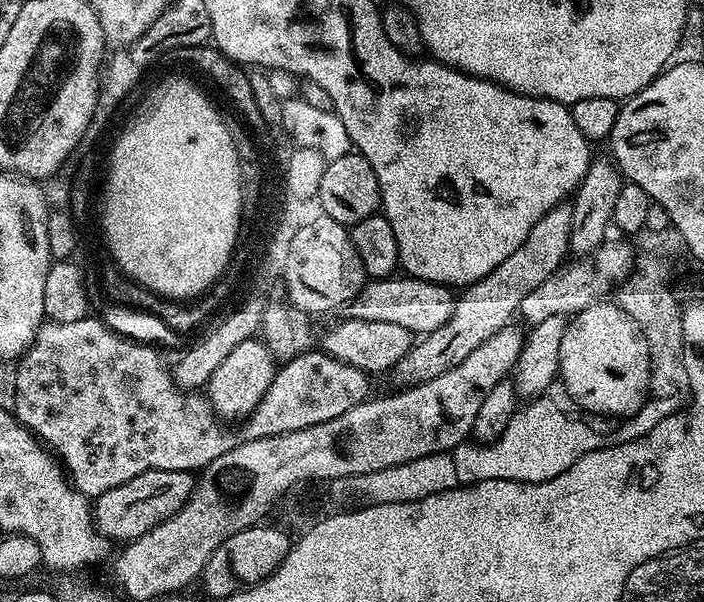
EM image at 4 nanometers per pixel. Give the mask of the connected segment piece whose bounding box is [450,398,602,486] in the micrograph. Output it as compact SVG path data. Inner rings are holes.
M532 398L525 406L517 407L514 418L502 430L497 440L489 444L465 442L452 449L454 467L461 486L477 484L487 480L505 480L506 482L526 482L541 484L566 474L578 458L598 450L602 446L600 436L584 420L575 420L567 416L554 401L549 398Z

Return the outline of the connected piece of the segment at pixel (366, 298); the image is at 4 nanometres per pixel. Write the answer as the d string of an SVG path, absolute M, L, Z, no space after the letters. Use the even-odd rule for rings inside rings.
M393 274L369 279L356 299L347 305L346 312L353 320L398 322L398 326L406 326L413 334L427 334L450 322L455 305L456 296L449 285L418 280L407 274Z

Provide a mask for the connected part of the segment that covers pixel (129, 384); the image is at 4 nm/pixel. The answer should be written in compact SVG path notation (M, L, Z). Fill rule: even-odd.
M85 318L78 322L48 320L41 324L34 342L24 351L23 356L15 361L16 381L12 384L12 404L10 403L11 411L20 427L28 429L29 433L35 436L60 461L72 487L89 498L106 494L106 490L114 490L114 486L122 486L122 482L130 482L130 478L138 478L138 474L146 474L146 470L182 470L193 474L199 473L210 462L214 462L214 458L222 458L222 454L234 450L241 441L270 438L274 434L286 434L294 430L302 430L306 426L318 426L322 422L330 422L330 418L338 418L338 414L346 414L346 410L358 406L370 396L370 392L368 392L369 377L362 370L358 370L346 362L338 362L336 358L328 356L323 350L315 350L316 352L304 350L290 362L277 367L276 376L270 382L270 390L266 390L266 394L262 394L262 402L258 402L258 406L254 406L251 414L239 425L239 436L232 429L235 427L226 426L225 421L217 416L207 395L177 386L175 380L172 379L171 371L160 365L160 356L154 349L147 348L144 344L135 344L134 341L127 340L126 337L119 336L116 332L111 332L102 321L92 319Z

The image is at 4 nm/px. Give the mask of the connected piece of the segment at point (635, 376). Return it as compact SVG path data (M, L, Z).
M611 299L597 300L596 303L586 306L586 310L576 313L569 319L566 326L566 335L562 338L562 346L558 350L560 359L559 379L564 379L564 388L572 395L572 400L580 408L593 412L596 416L620 416L627 418L636 415L636 411L642 407L645 400L649 399L650 389L650 350L646 346L646 338L622 310L618 302L611 304Z

